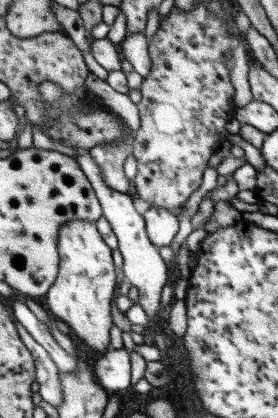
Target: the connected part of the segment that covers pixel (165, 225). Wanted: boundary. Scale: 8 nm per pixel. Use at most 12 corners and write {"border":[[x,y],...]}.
{"border":[[149,206],[142,214],[155,246],[169,246],[179,222],[168,209]]}

